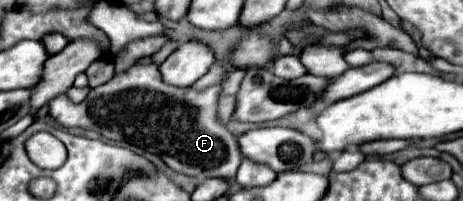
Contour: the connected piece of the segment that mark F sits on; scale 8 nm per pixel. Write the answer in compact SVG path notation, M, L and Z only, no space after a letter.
M247 30L245 38L237 44L231 56L231 66L225 62L215 62L211 70L189 88L167 86L161 80L159 68L155 64L131 66L127 72L115 74L109 82L93 88L87 98L79 104L67 100L65 94L49 102L51 116L61 126L77 126L99 132L103 138L113 142L129 142L151 154L157 154L171 170L185 176L221 178L235 182L237 168L243 160L239 154L239 144L233 134L227 132L223 124L217 122L217 98L221 92L221 76L231 68L253 68L267 66L271 60L271 42L257 34L257 30Z

